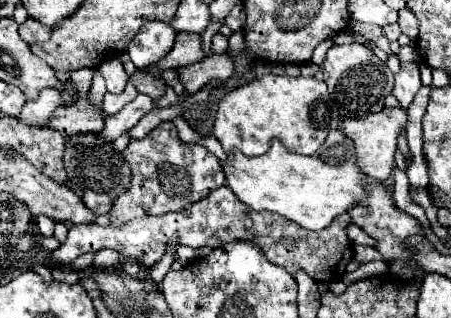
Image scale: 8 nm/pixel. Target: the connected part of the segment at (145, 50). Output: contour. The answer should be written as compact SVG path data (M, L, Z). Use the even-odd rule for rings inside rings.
M147 22L139 28L139 32L133 36L127 52L131 56L131 62L137 68L147 68L151 64L157 64L171 52L177 32L167 22Z

